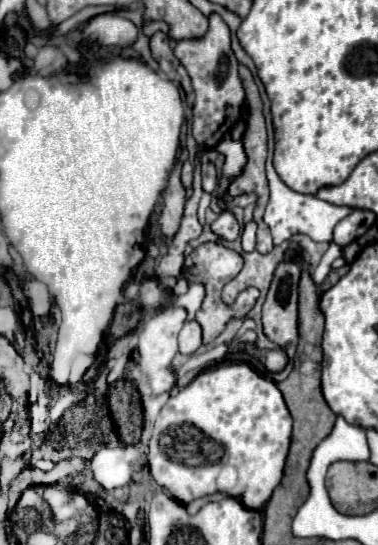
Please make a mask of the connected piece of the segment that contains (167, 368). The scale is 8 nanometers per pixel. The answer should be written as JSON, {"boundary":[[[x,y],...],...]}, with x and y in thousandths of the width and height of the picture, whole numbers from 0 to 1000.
{"boundary":[[[447,561],[447,565],[410,572],[405,580],[389,580],[368,598],[368,650],[373,650],[368,672],[389,686],[405,723],[447,719],[463,708],[463,683],[452,675],[452,661],[468,650],[468,617],[489,587],[495,587],[489,569],[468,561]]]}

